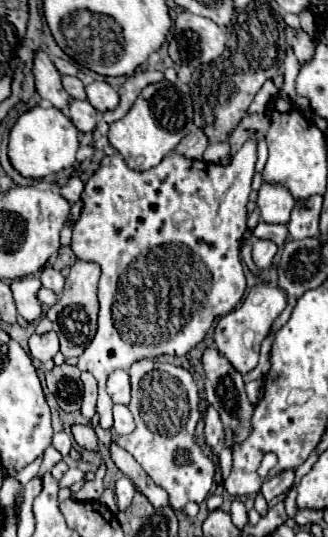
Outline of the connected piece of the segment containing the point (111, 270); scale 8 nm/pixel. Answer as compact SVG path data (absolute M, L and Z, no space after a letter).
M245 142L231 164L207 164L185 156L169 154L153 170L129 170L119 154L105 156L99 170L87 180L81 200L85 202L79 222L73 226L71 250L77 260L93 262L101 268L99 280L99 318L97 334L79 356L79 370L91 372L99 384L97 414L99 426L111 430L111 398L105 392L107 376L121 368L127 370L135 360L161 354L183 356L197 346L211 328L215 316L231 312L245 294L245 272L239 246L247 228L247 198L251 192L257 144Z

